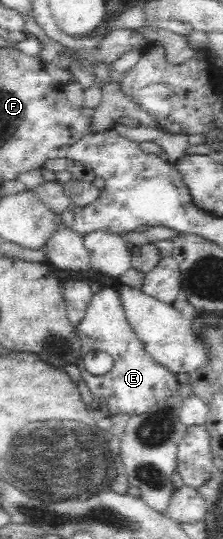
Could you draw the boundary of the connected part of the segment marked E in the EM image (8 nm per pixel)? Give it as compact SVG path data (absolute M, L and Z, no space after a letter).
M101 287L94 293L88 301L88 307L82 320L75 328L78 339L82 344L83 356L92 351L104 350L113 357L113 368L103 376L94 376L87 372L85 364L79 362L81 380L85 387L96 400L102 400L106 408L114 414L127 414L128 416L138 416L140 413L148 411L158 401L168 399L172 396L182 382L182 378L174 375L168 368L156 363L144 351L142 343L126 318L124 308L114 287Z

